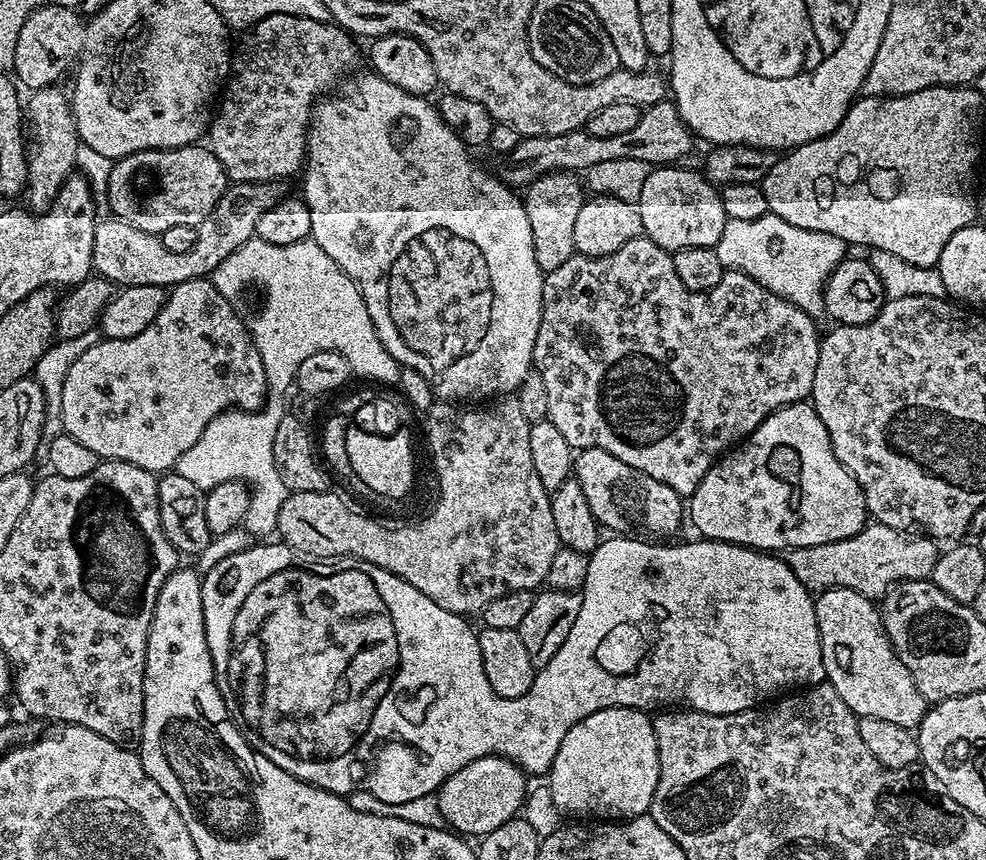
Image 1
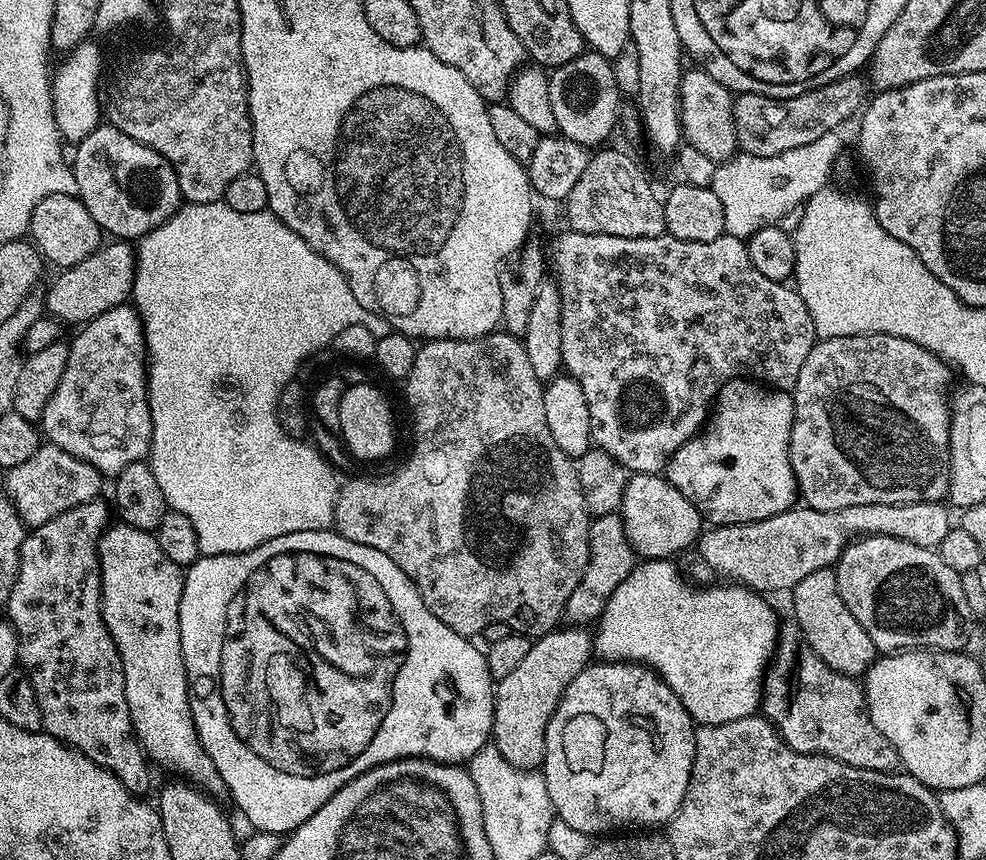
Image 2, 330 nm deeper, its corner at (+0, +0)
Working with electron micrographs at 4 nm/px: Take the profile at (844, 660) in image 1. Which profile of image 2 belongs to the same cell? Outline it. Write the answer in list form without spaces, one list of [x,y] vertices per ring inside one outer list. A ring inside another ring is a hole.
[[[832,568],[814,570],[814,574],[806,574],[802,582],[798,582],[790,589],[792,596],[792,612],[794,622],[802,630],[804,640],[812,647],[814,654],[830,666],[838,674],[846,674],[853,678],[860,678],[865,675],[874,661],[878,659],[878,650],[862,630],[858,618],[846,610],[846,602],[838,595],[836,585],[836,574]]]

